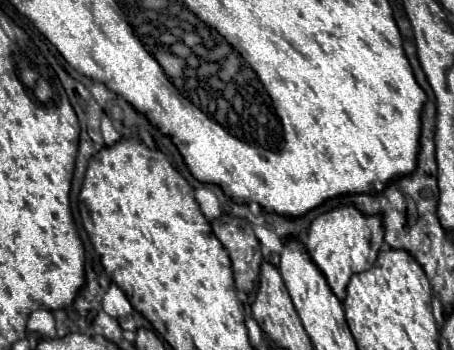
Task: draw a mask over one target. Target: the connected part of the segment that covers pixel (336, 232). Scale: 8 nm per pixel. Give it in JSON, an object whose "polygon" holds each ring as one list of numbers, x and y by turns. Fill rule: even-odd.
{"polygon":[[339,203,337,207,321,213,309,227,309,237,307,237,307,251,325,275,329,287,333,293,343,299,347,283,351,275,361,273,365,269,371,269,377,253,383,245,383,221,381,215,371,215,365,217,353,203]]}

